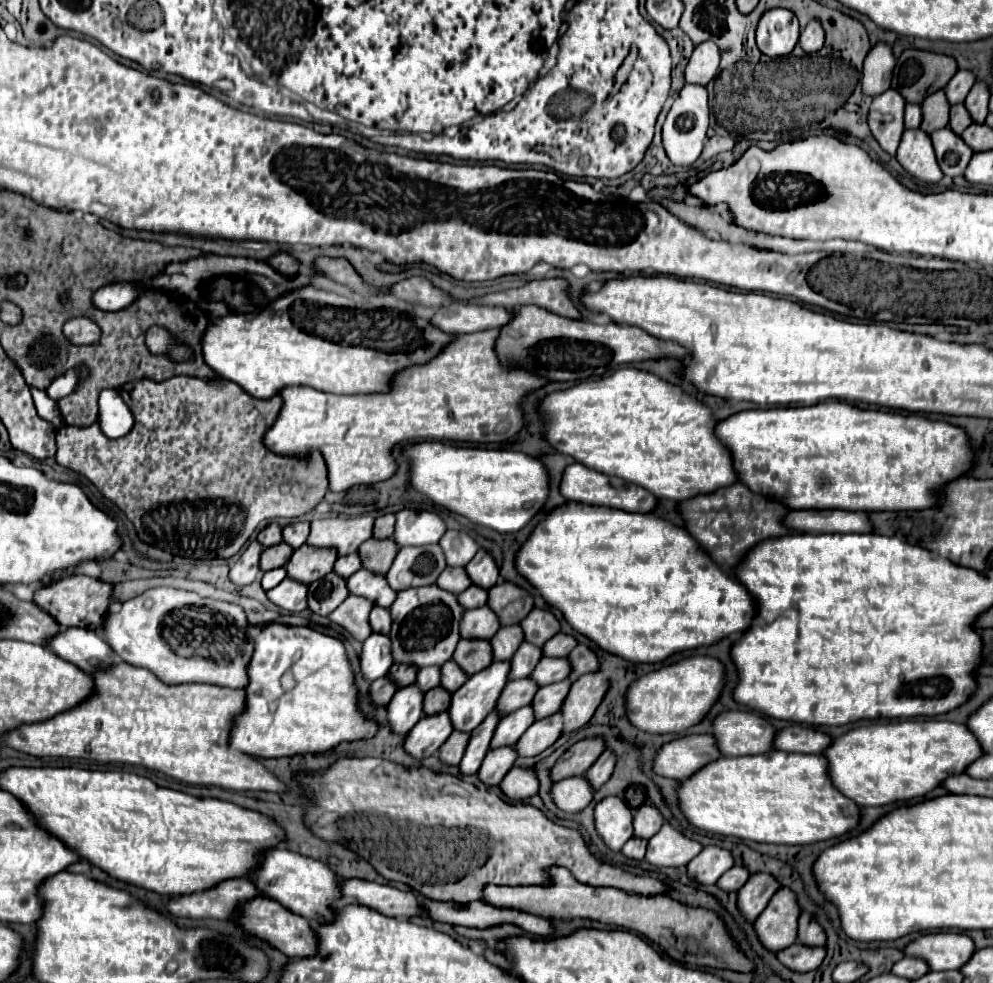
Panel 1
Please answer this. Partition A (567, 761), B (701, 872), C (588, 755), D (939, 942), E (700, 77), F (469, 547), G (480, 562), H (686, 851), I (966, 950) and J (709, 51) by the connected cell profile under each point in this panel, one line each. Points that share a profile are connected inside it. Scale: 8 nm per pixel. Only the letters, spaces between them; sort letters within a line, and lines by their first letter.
A C
B
D I
E J
F
G
H

